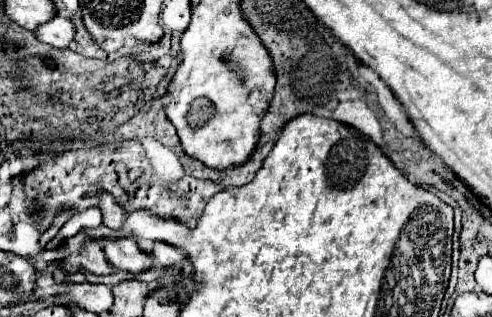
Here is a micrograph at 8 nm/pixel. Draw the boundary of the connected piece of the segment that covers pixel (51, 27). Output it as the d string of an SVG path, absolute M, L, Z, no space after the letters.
M54 17L52 21L40 25L40 29L34 33L42 43L48 43L58 49L68 49L70 43L76 37L76 25L64 17Z

